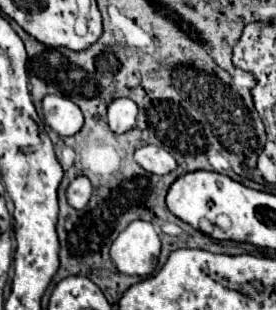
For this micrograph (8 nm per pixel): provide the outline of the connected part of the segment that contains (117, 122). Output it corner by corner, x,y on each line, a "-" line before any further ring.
117,98
109,106
109,114
107,114
109,128
115,134
123,134
123,132
135,128
137,114
139,114
139,108
137,108
137,104
133,100
129,100
129,98

